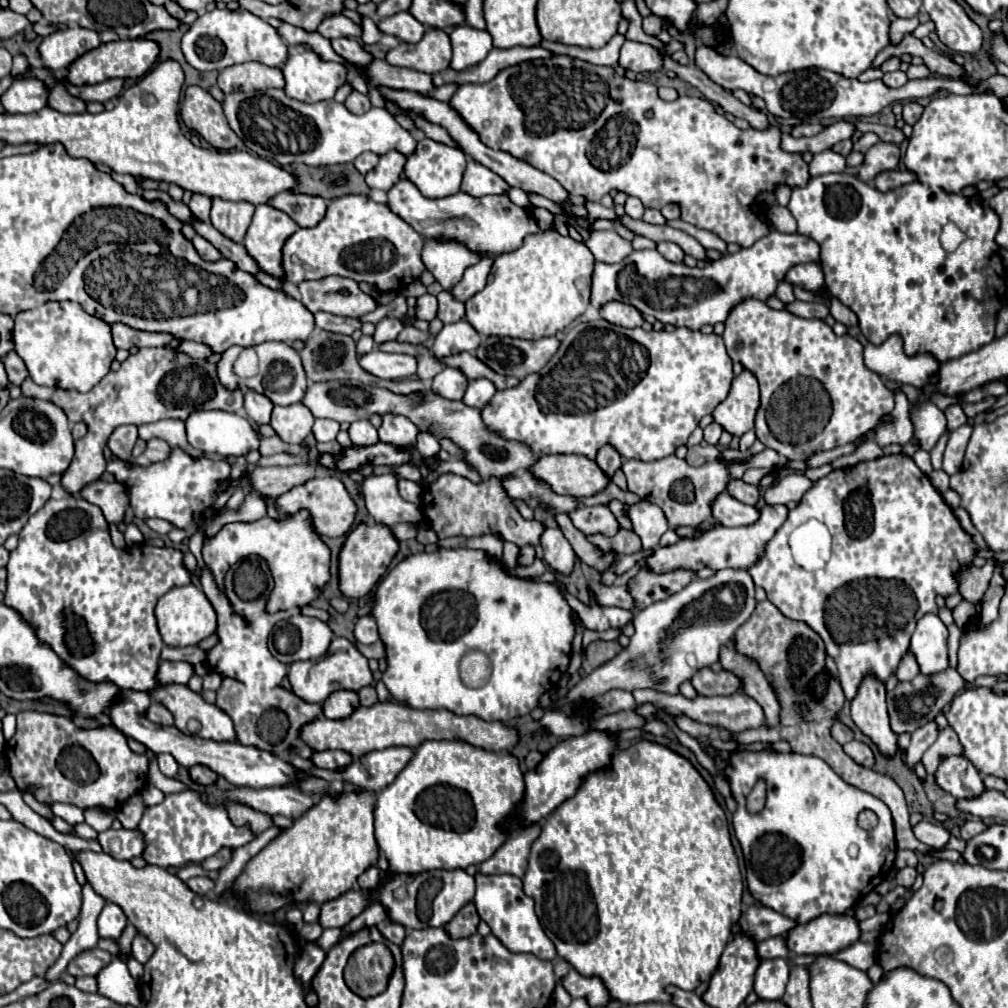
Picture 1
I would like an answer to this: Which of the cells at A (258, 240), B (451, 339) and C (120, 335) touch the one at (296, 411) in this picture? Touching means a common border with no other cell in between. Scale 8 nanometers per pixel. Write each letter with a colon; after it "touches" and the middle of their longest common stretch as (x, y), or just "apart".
A: apart
B: apart
C: apart

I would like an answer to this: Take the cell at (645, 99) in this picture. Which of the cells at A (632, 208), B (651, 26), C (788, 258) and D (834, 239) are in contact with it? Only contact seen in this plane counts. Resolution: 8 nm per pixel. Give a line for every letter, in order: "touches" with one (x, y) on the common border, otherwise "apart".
A: touches (639, 199)
B: apart
C: touches (757, 240)
D: touches (803, 185)

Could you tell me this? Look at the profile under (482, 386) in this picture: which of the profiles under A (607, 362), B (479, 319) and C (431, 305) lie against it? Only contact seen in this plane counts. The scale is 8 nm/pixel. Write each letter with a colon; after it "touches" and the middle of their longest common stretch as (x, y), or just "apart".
A: touches (490, 400)
B: apart
C: apart

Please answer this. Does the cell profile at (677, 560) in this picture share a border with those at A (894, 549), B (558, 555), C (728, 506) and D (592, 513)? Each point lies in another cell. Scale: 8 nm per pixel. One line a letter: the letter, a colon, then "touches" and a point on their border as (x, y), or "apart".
A: touches (768, 540)
B: apart
C: touches (742, 525)
D: apart

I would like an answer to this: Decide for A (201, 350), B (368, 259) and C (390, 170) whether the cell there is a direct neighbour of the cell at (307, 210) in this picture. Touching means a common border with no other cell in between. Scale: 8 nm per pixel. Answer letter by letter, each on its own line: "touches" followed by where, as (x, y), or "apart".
A: apart
B: touches (319, 221)
C: apart

